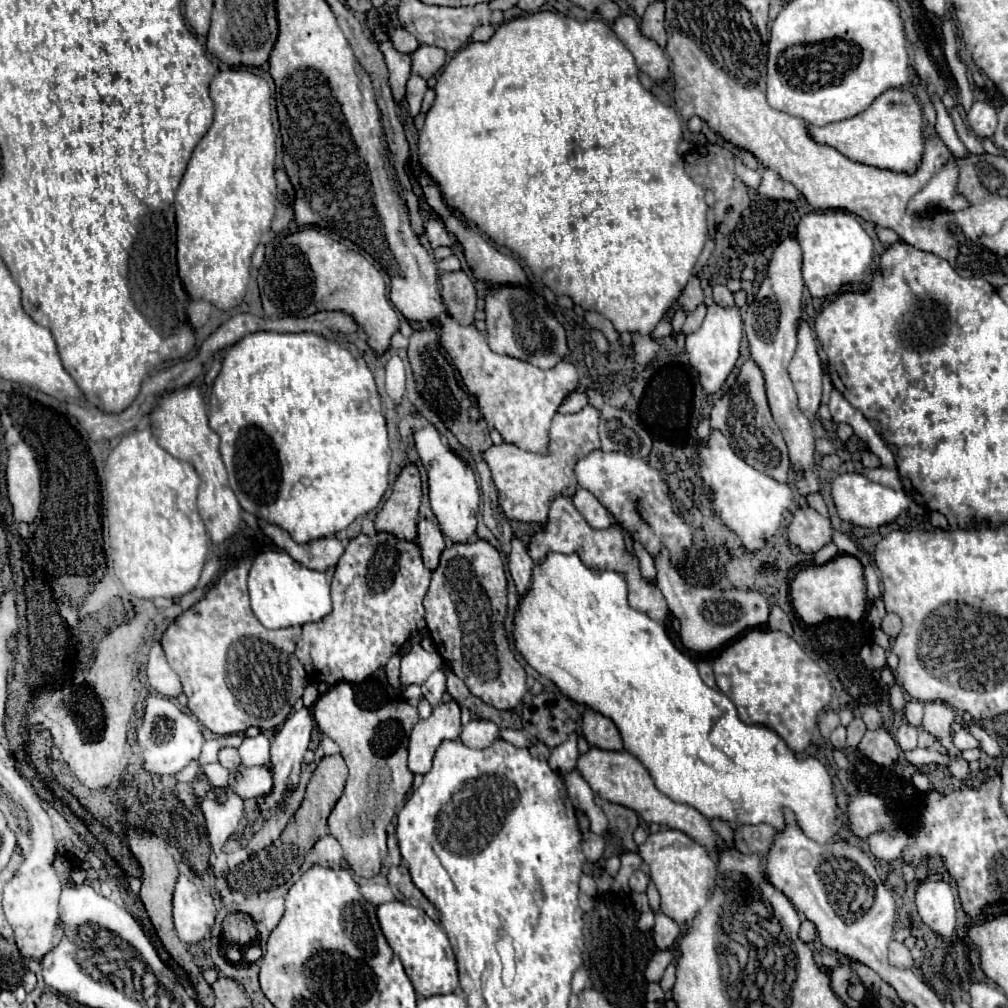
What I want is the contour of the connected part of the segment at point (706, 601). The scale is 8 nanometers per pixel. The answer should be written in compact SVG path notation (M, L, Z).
M661 548L653 558L657 568L657 588L665 596L669 610L681 620L681 640L685 648L695 652L713 652L729 644L733 638L743 634L749 628L767 624L769 604L767 598L751 590L717 590L707 586L689 586L671 564L667 548Z

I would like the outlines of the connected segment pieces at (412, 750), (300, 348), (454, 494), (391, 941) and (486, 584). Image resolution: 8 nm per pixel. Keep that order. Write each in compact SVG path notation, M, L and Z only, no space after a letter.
M447 702L433 708L433 714L411 732L409 740L409 770L413 774L427 774L437 746L443 740L457 740L461 732L461 710L457 702Z
M255 332L245 336L241 342L231 346L227 350L227 356L223 360L223 368L211 387L208 401L209 426L221 436L221 458L225 462L227 474L229 474L229 486L233 488L239 504L243 510L265 518L271 524L277 524L285 528L295 542L303 544L309 540L333 536L335 532L347 528L357 516L365 516L377 504L381 502L389 480L389 460L391 460L391 448L387 440L387 428L385 428L385 416L381 412L381 398L373 380L373 374L369 372L365 360L347 348L339 346L333 338L323 338L313 332L299 332L299 334L275 334L275 332Z
M425 420L423 428L415 432L415 446L427 470L431 510L439 522L443 536L447 536L451 542L467 542L475 534L479 512L479 488L473 470L455 452L451 452L449 446L441 442L439 432L433 428L433 424L427 424Z
M393 900L377 906L377 920L387 944L399 956L417 994L421 996L449 994L459 986L457 964L455 964L449 938L445 930L439 924L435 924L421 908Z
M477 540L473 544L453 544L445 548L439 568L431 576L431 586L423 600L423 606L427 628L431 632L437 652L441 654L445 664L467 684L471 694L481 698L485 704L495 706L497 710L513 710L515 706L519 706L529 688L525 682L527 674L509 650L509 640L505 634L507 578L503 562L499 560L499 552L485 540Z

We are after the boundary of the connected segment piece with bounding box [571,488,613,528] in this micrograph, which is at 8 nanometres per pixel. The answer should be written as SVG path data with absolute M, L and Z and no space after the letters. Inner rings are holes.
M579 488L573 494L573 506L585 516L585 520L593 526L593 528L609 528L611 526L611 514L607 512L607 508L585 488Z

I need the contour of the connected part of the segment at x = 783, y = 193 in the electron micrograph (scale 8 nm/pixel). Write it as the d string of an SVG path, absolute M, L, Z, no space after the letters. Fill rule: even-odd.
M763 168L763 182L759 186L759 194L771 200L789 200L789 202L799 198L799 192L793 184L783 182L773 170L767 170L767 168Z

